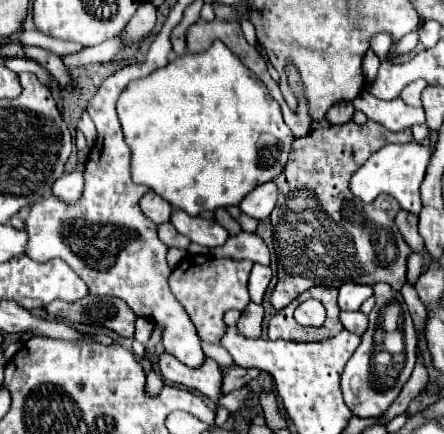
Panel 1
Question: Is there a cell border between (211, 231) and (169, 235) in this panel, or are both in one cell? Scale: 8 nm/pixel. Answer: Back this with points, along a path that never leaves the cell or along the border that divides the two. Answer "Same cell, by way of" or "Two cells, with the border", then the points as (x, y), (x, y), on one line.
Two cells, with the border (170, 221), (171, 224), (173, 224), (173, 226), (177, 229), (177, 232), (180, 232), (183, 236), (189, 238), (189, 240), (191, 240), (191, 243)

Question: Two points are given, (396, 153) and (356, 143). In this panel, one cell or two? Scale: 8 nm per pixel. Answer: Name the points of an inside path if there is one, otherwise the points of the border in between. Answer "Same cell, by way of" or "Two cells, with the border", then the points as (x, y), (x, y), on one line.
Two cells, with the border (381, 195), (372, 204), (360, 203), (350, 195), (350, 177), (375, 152), (384, 148), (387, 144), (406, 144), (414, 141)

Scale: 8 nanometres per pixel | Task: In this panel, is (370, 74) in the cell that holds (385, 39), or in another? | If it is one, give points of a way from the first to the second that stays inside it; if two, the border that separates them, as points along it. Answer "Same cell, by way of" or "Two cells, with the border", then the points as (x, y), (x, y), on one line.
Two cells, with the border (370, 48), (371, 50), (373, 50), (373, 52), (375, 52), (375, 54), (377, 54), (377, 58), (381, 60), (381, 63)

